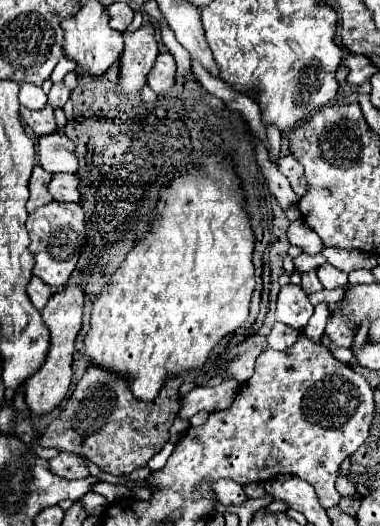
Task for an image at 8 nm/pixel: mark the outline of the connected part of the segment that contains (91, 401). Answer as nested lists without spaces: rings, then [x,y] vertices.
[[[89,367],[69,397],[67,407],[45,429],[39,445],[89,457],[101,471],[111,475],[127,475],[133,469],[145,467],[147,461],[169,441],[169,427],[173,425],[181,403],[181,383],[181,379],[169,379],[153,403],[141,403],[129,395],[125,383],[117,383],[107,371]]]

